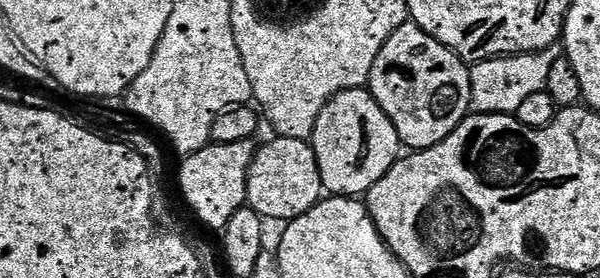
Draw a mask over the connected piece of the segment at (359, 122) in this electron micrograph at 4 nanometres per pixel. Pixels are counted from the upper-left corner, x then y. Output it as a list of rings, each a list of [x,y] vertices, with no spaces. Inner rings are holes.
[[[369,90],[341,91],[320,113],[312,136],[322,186],[334,197],[362,197],[400,158],[398,134]]]

